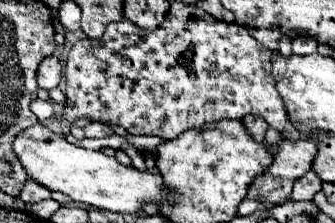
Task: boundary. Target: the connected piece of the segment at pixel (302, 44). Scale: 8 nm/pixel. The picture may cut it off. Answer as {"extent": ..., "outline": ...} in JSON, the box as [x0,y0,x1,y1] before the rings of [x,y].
{"extent":[293,37,317,55],"outline":[[[293,37],[293,53],[309,55],[317,51],[317,41],[313,37]]]}

